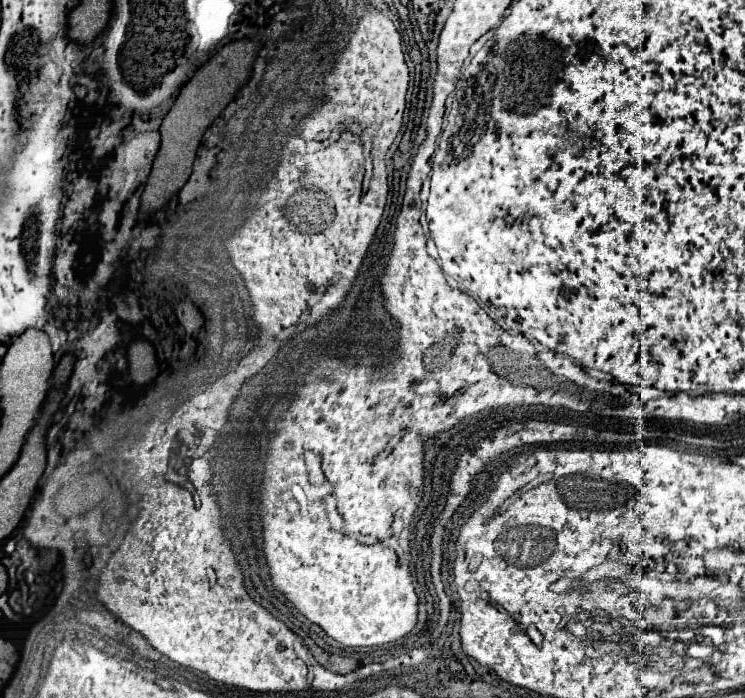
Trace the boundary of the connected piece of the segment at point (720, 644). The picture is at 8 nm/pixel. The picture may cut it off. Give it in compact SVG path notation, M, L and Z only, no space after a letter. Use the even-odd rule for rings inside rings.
M709 625L708 632L706 634L710 634L710 638L712 638L712 644L715 648L721 650L722 652L725 651L725 641L723 639L723 635L725 632L725 628L723 626L715 626Z

